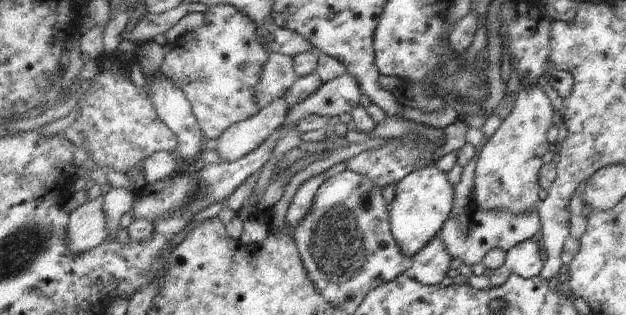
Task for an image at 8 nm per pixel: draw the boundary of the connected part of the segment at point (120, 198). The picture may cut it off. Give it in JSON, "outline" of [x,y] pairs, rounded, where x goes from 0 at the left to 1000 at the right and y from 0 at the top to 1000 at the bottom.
{"outline":[[[173,594],[165,619],[165,667],[171,679],[171,724],[174,756],[171,768],[181,768],[187,749],[187,730],[193,721],[193,692],[209,670],[216,648],[216,606],[200,597]]]}

